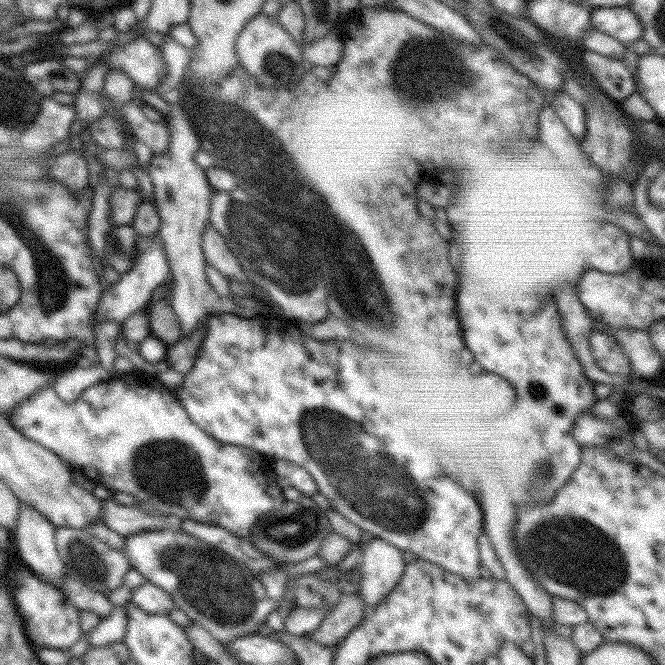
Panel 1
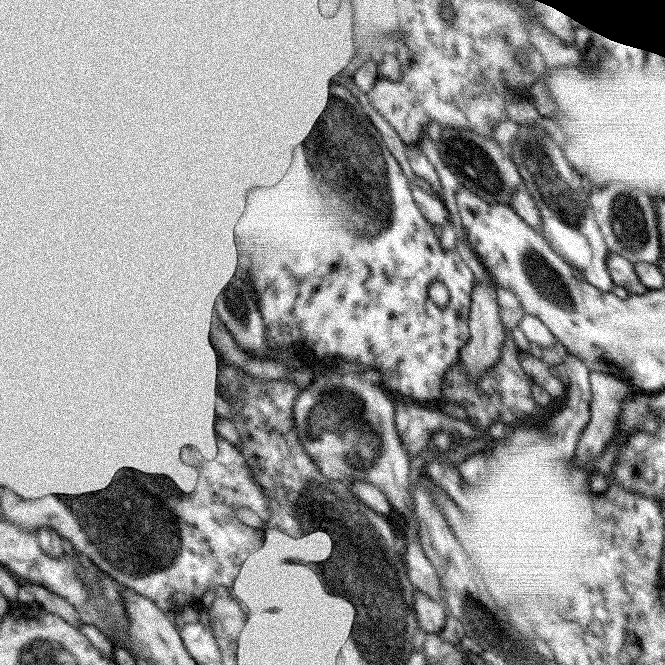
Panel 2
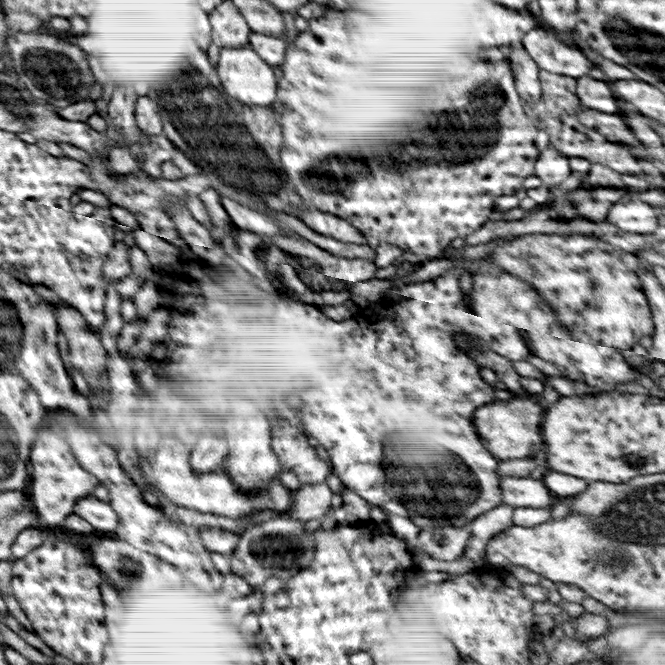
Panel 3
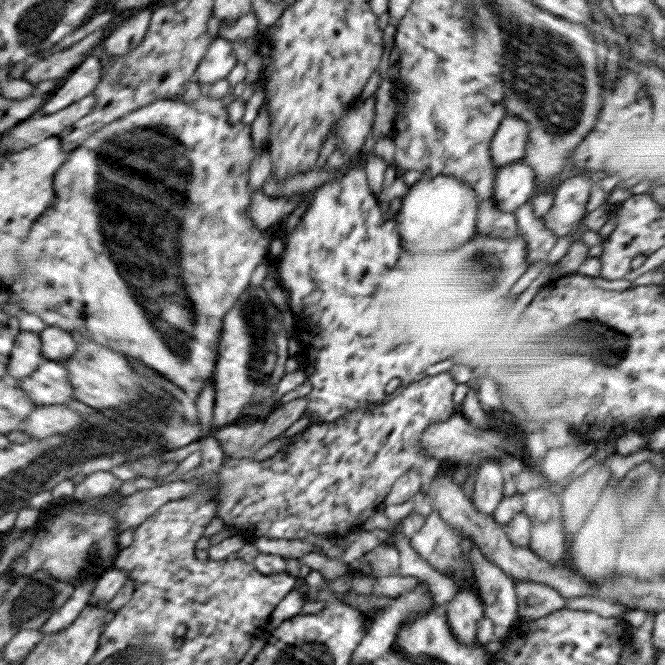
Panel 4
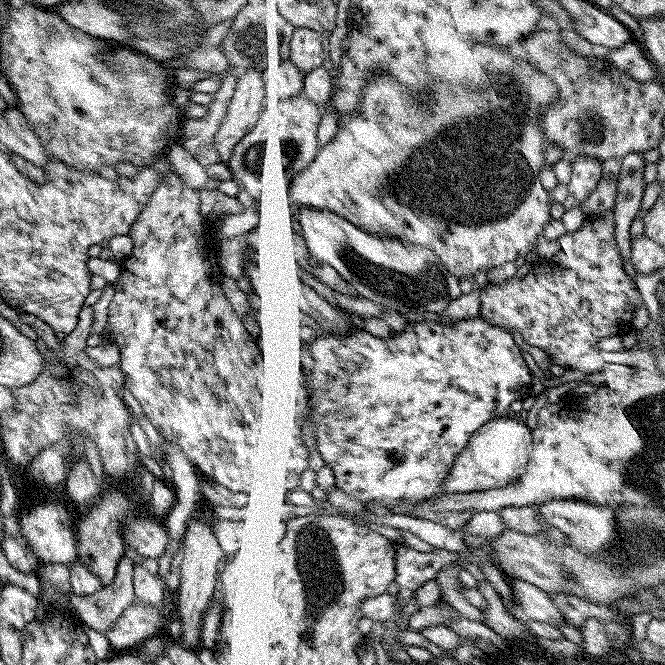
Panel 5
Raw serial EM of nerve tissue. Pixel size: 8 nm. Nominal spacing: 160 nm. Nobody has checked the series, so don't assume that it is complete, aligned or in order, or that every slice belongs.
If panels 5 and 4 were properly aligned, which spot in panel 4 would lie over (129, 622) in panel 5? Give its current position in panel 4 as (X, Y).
(543, 557)

